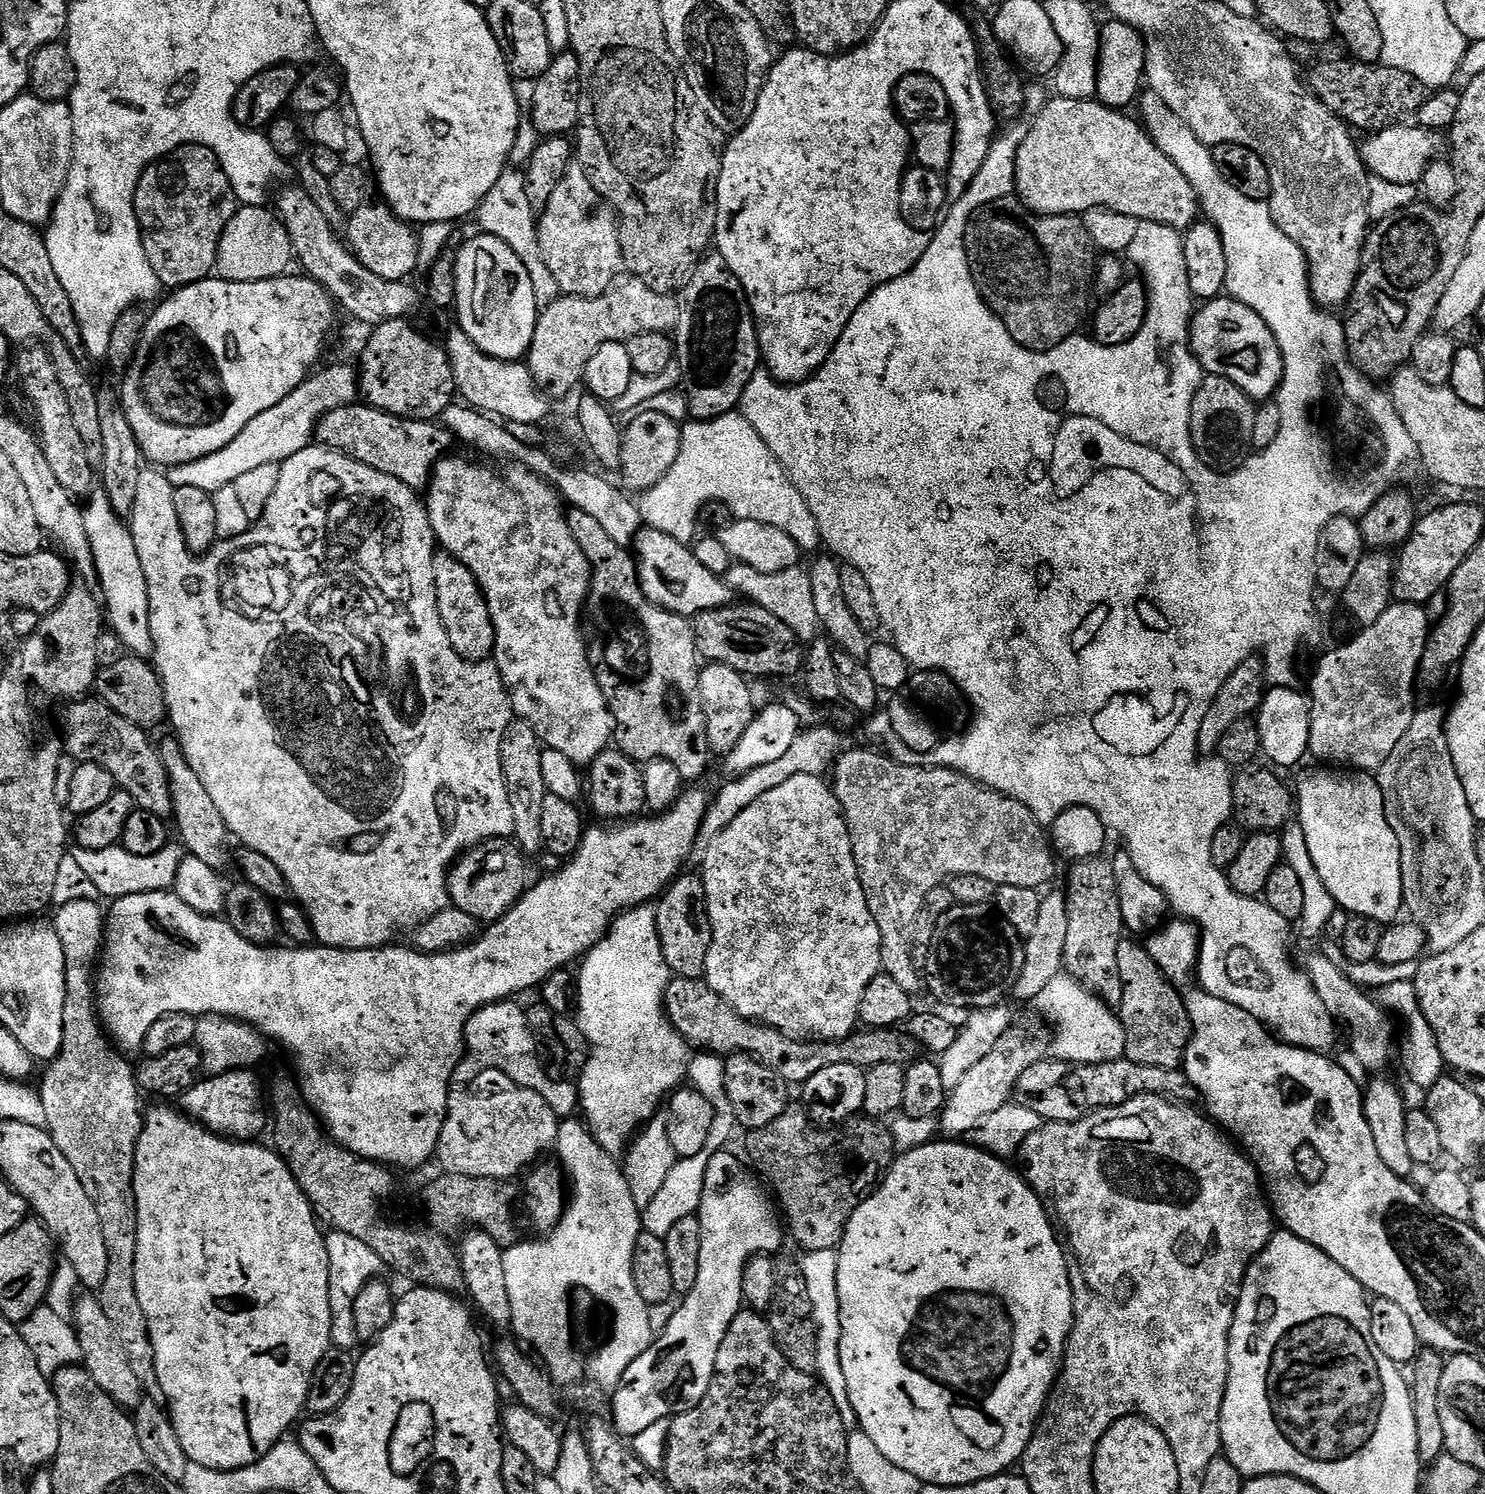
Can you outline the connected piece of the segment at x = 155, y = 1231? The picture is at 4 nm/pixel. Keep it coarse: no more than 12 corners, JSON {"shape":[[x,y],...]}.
{"shape":[[147,1109],[134,1286],[186,1458],[258,1462],[333,1347],[279,1152]]}

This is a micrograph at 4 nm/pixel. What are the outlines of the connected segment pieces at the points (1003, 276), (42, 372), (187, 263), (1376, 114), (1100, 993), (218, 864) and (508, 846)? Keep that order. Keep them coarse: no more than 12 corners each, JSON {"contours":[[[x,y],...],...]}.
{"contours":[[[1015,195],[966,226],[988,310],[1031,352],[1081,330],[1098,263],[1079,215]],[[32,342],[14,372],[36,415],[46,462],[77,498],[94,466],[47,348]],[[212,151],[155,160],[135,202],[165,289],[213,275],[238,201]],[[1328,60],[1306,83],[1365,133],[1407,121],[1430,90],[1389,64]],[[1111,859],[1077,860],[1064,972],[1122,1002],[1125,939]],[[175,737],[160,744],[183,849],[219,872],[225,819]],[[485,840],[448,869],[451,907],[500,920],[529,887],[525,853]]]}

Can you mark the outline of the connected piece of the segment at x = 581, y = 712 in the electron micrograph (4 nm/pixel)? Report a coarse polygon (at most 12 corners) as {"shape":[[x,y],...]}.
{"shape":[[457,454],[426,489],[513,713],[588,766],[614,721],[560,496]]}

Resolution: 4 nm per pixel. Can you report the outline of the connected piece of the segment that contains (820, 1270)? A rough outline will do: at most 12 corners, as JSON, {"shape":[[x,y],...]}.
{"shape":[[837,1258],[800,1262],[816,1330],[815,1371],[846,1426],[857,1425],[840,1360]]}

